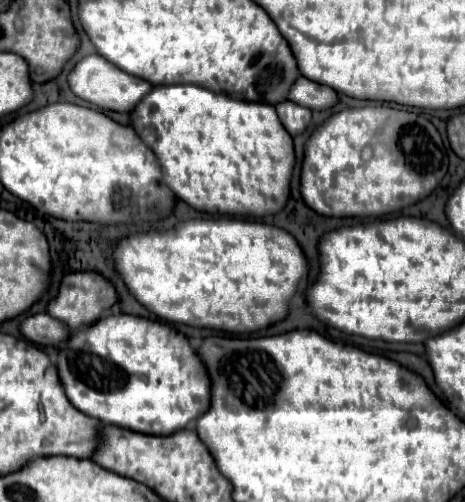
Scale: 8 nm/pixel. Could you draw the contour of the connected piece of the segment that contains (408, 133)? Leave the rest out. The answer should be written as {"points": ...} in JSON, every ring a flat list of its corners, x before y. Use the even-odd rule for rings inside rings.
{"points":[[390,106,346,108,326,118,306,140,300,194,322,216,384,216,422,200,422,194,426,198,446,170,442,138,422,114],[366,144,372,148,368,160,362,158]]}

